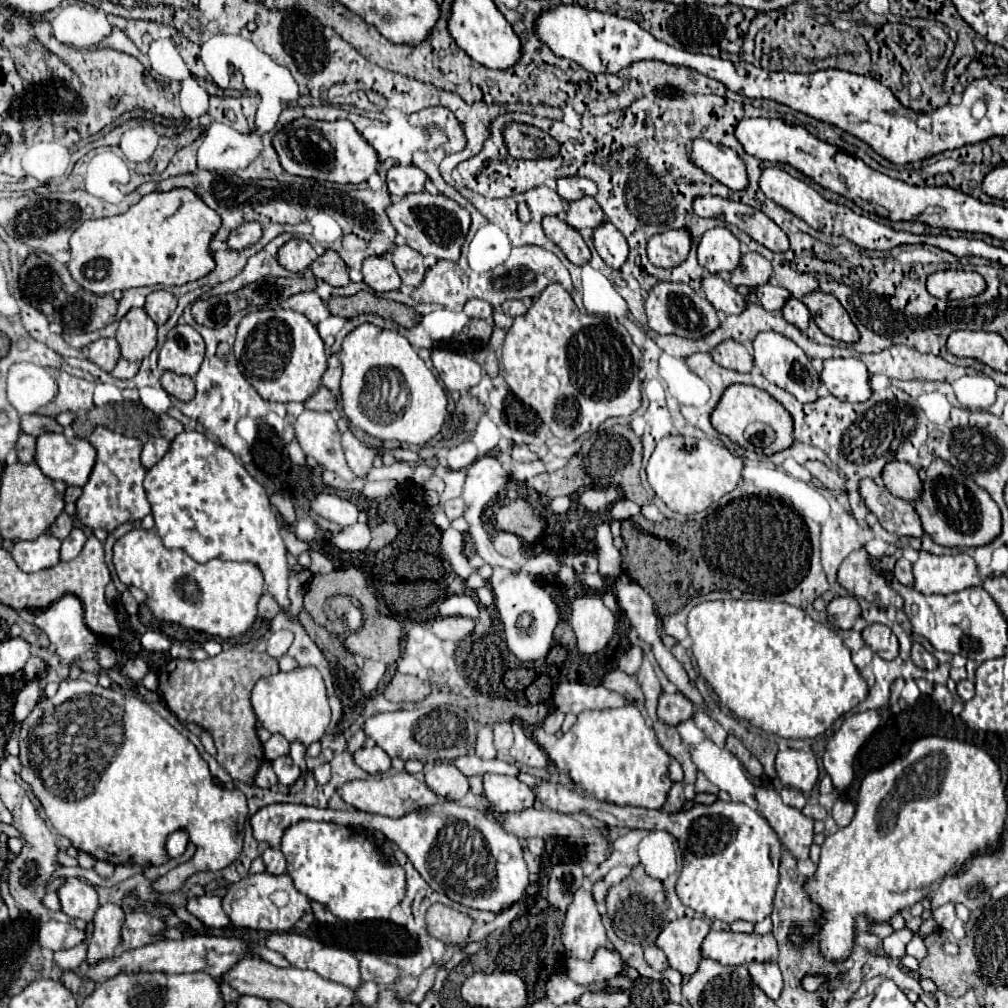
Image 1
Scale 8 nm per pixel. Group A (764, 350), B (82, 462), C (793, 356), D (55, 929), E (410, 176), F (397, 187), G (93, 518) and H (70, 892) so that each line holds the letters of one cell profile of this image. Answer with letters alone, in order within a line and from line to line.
A C
B
D
E F
G
H

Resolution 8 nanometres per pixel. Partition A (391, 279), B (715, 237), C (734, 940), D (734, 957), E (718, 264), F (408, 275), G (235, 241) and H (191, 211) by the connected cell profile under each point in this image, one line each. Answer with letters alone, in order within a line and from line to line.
A
B E
C D
F
G
H

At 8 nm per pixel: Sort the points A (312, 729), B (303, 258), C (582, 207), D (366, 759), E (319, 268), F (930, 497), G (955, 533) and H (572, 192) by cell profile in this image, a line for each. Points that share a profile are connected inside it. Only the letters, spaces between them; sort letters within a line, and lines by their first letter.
A
B
C
D
E
F G
H

